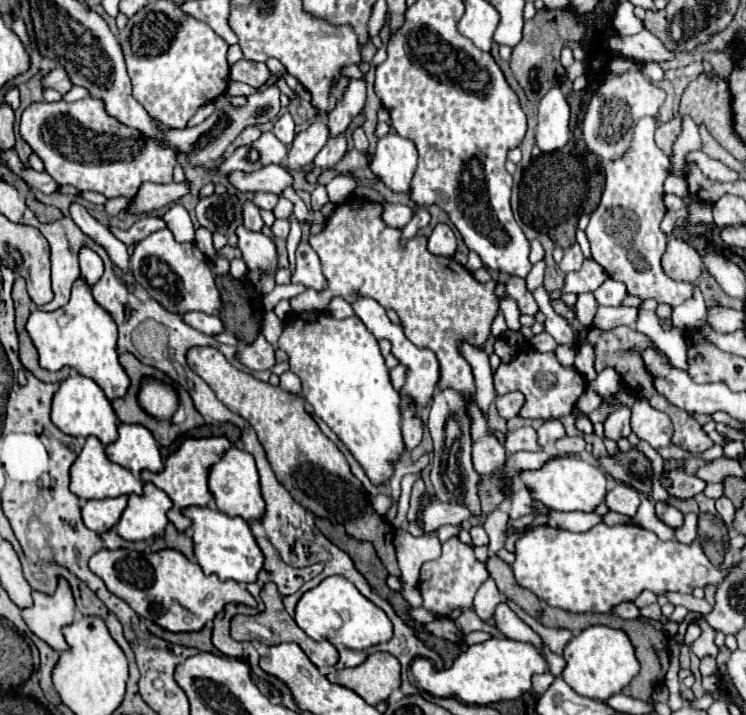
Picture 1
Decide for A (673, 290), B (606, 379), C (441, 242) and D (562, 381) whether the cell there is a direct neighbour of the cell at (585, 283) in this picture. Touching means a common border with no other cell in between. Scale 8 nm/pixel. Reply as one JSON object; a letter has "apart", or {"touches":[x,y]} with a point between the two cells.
{"A":{"touches":[600,266]},"B":"apart","C":"apart","D":"apart"}

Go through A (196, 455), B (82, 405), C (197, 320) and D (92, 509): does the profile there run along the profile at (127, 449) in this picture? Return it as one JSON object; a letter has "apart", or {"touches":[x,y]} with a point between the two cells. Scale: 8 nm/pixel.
{"A":{"touches":[152,470]},"B":{"touches":[116,437]},"C":"apart","D":"apart"}

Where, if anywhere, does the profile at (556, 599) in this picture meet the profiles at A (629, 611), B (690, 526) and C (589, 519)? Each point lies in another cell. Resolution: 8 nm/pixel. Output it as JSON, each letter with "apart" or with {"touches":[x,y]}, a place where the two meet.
{"A":{"touches":[620,602]},"B":{"touches":[684,543]},"C":{"touches":[573,530]}}

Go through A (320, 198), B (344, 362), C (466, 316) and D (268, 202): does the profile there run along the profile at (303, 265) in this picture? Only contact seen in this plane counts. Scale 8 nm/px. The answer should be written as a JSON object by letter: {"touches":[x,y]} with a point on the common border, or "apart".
{"A":"apart","B":"apart","C":{"touches":[321,269]},"D":"apart"}

